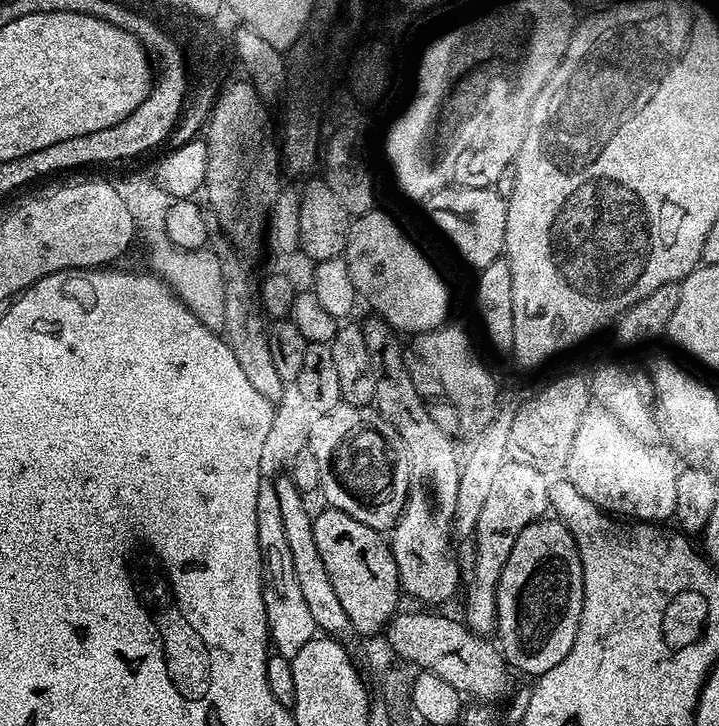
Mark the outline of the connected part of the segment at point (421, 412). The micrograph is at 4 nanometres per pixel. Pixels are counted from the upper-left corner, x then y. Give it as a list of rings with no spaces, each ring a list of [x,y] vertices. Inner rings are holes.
[[[387,319],[372,320],[369,324],[363,325],[364,337],[366,338],[372,359],[378,365],[378,375],[376,378],[376,399],[375,407],[381,416],[385,416],[394,426],[398,438],[404,447],[404,461],[410,466],[410,486],[408,487],[408,497],[404,503],[404,509],[397,520],[395,528],[390,532],[390,547],[392,557],[398,566],[400,575],[400,586],[405,593],[408,592],[416,600],[421,600],[424,604],[444,604],[460,588],[460,568],[448,557],[448,542],[450,543],[450,533],[452,523],[455,520],[455,506],[458,499],[459,478],[461,471],[461,461],[456,461],[456,448],[453,437],[442,432],[437,423],[431,418],[431,411],[426,403],[425,397],[414,386],[410,378],[408,360],[404,356],[404,348],[400,345],[397,329],[393,327]]]

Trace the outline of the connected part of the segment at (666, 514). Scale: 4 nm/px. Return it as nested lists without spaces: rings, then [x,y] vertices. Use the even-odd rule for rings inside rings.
[[[589,411],[578,426],[568,459],[566,479],[575,486],[578,494],[582,494],[582,498],[592,502],[609,517],[623,518],[628,522],[671,521],[678,495],[678,468],[667,455],[664,457],[652,448],[655,447],[645,446],[629,436],[628,431],[610,413]]]

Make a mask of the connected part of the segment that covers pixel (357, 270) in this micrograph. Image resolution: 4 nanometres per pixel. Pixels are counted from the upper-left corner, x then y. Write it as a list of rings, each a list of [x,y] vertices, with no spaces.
[[[373,210],[360,215],[357,215],[352,221],[352,227],[350,229],[350,239],[346,249],[346,259],[351,267],[352,275],[356,277],[356,286],[361,293],[369,292],[370,295],[376,299],[378,307],[382,308],[386,313],[387,319],[391,321],[397,329],[403,330],[405,328],[408,332],[424,332],[429,330],[435,330],[445,323],[449,319],[448,311],[452,308],[452,288],[448,285],[448,280],[444,277],[444,272],[438,265],[432,261],[432,256],[411,236],[410,233],[404,229],[404,224],[396,216],[391,216],[388,212],[380,212],[381,210]]]

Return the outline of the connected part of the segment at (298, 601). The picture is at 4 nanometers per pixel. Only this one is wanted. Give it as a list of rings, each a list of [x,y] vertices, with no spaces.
[[[261,483],[258,490],[258,546],[260,547],[260,563],[262,565],[262,602],[266,606],[266,622],[268,638],[275,655],[290,658],[306,646],[306,642],[317,639],[318,629],[306,601],[302,599],[302,590],[298,586],[298,577],[294,574],[294,561],[290,558],[290,546],[286,546],[286,534],[282,531],[282,510],[278,506],[278,494],[273,483]]]

